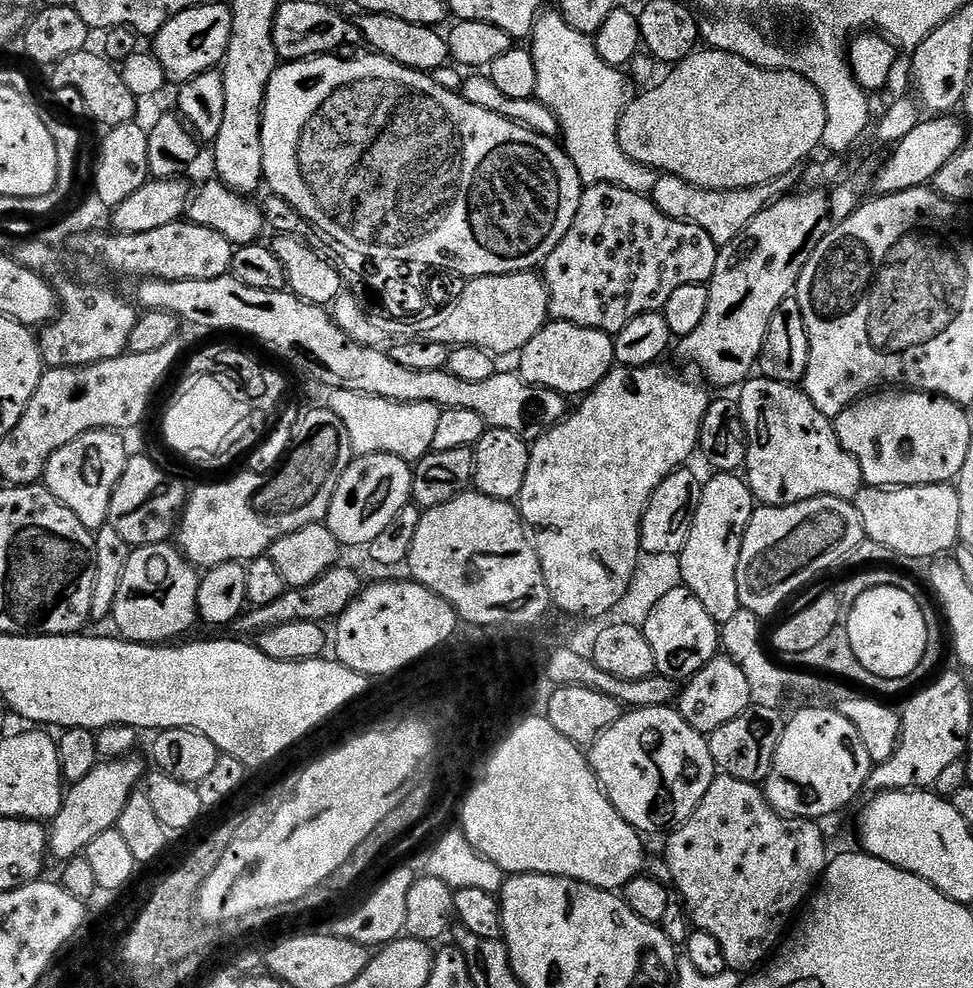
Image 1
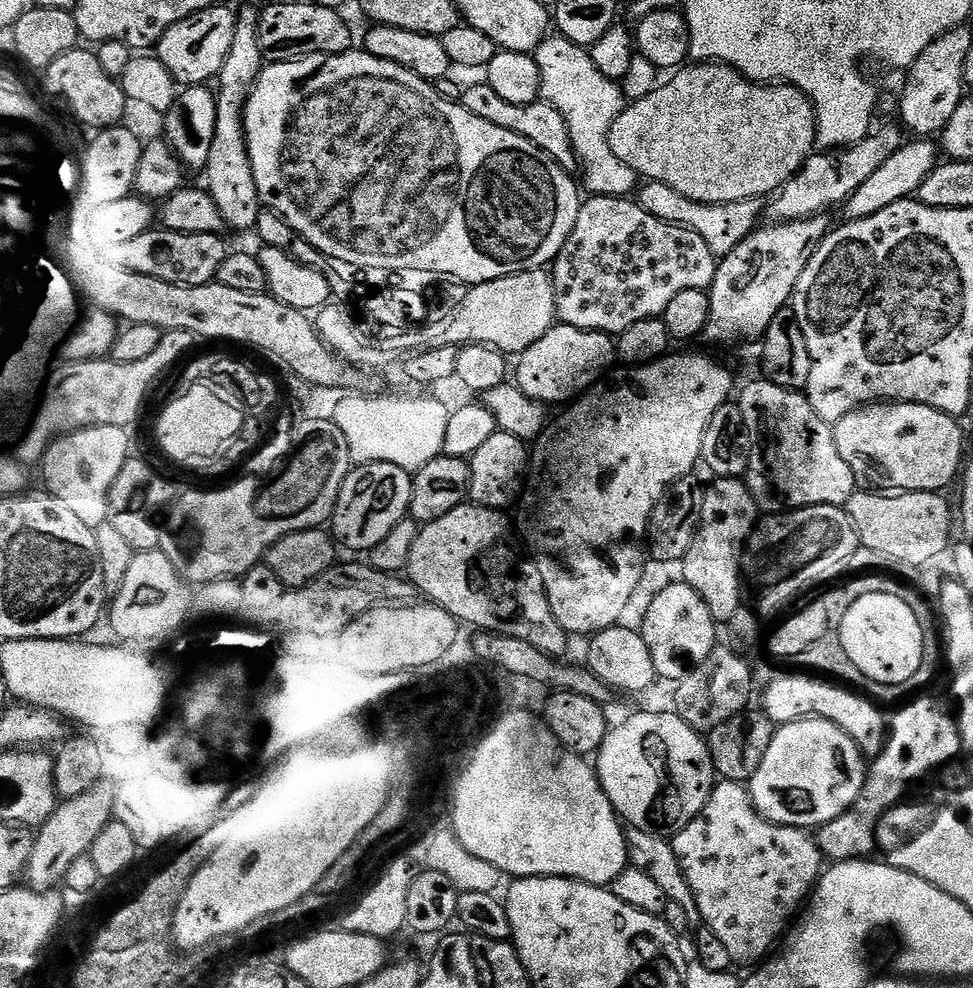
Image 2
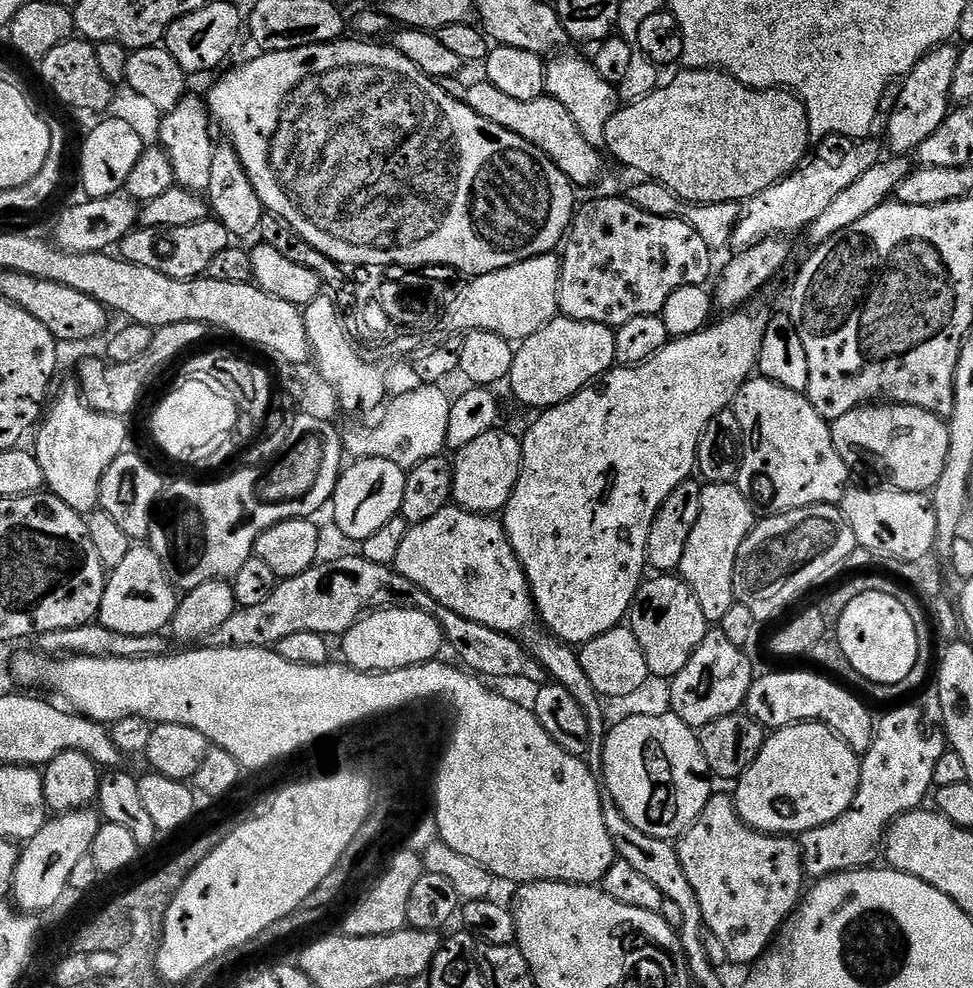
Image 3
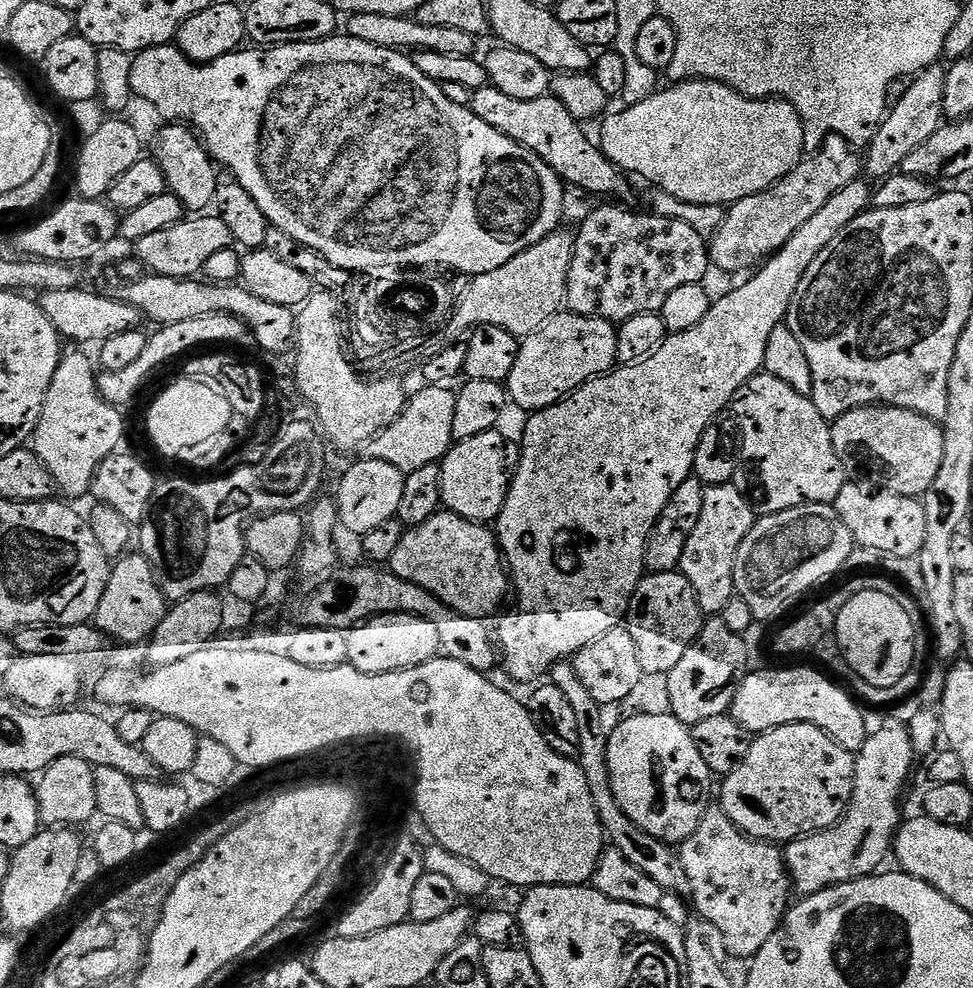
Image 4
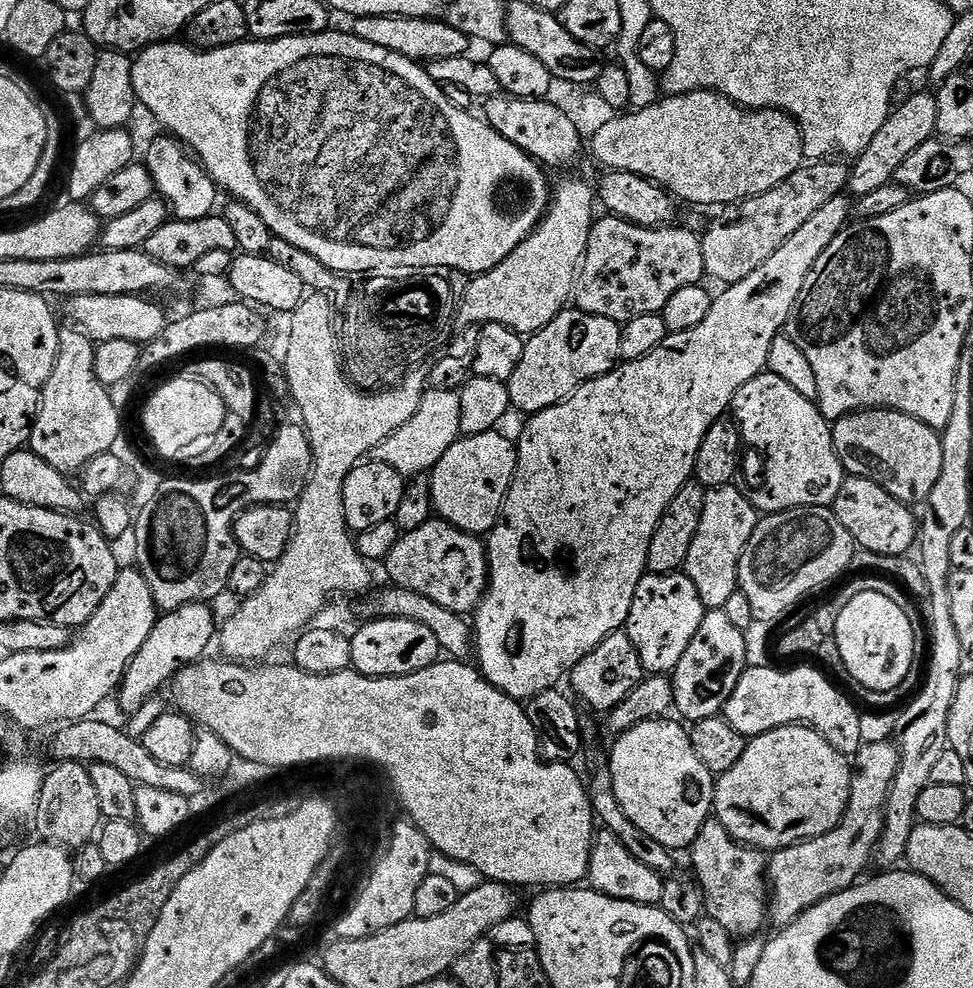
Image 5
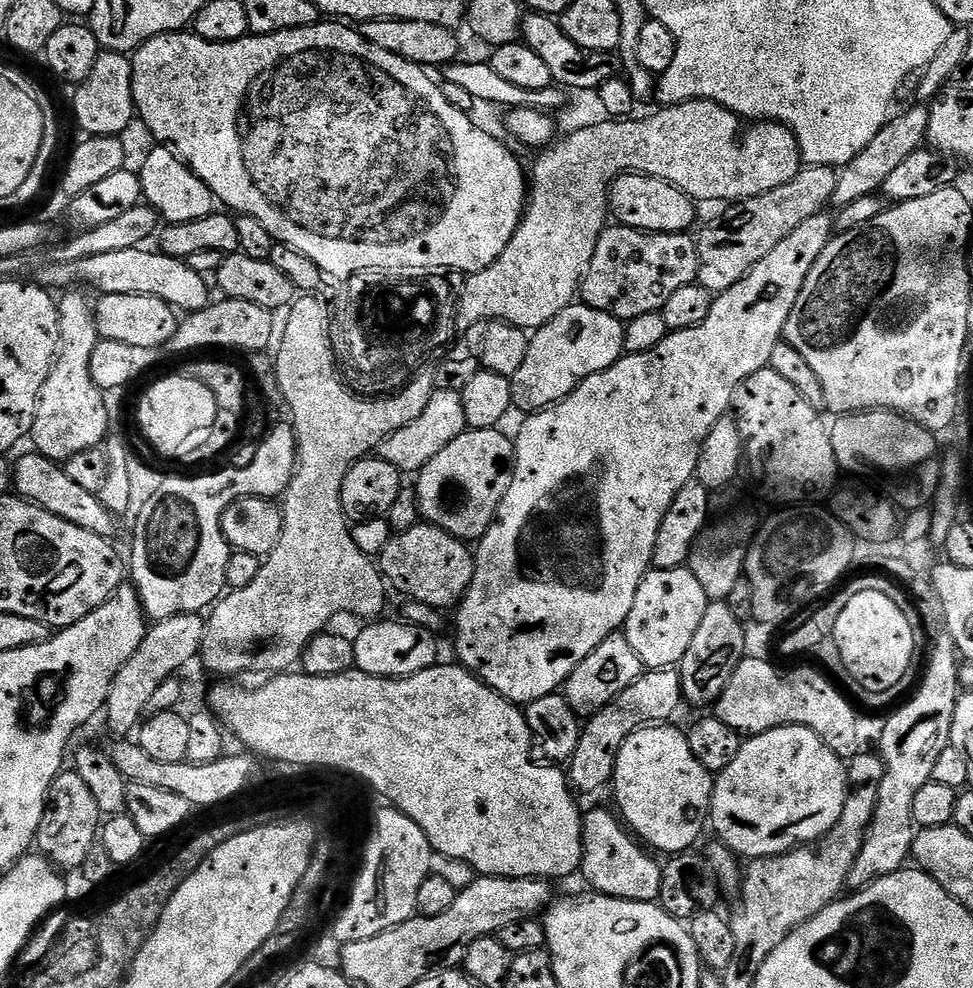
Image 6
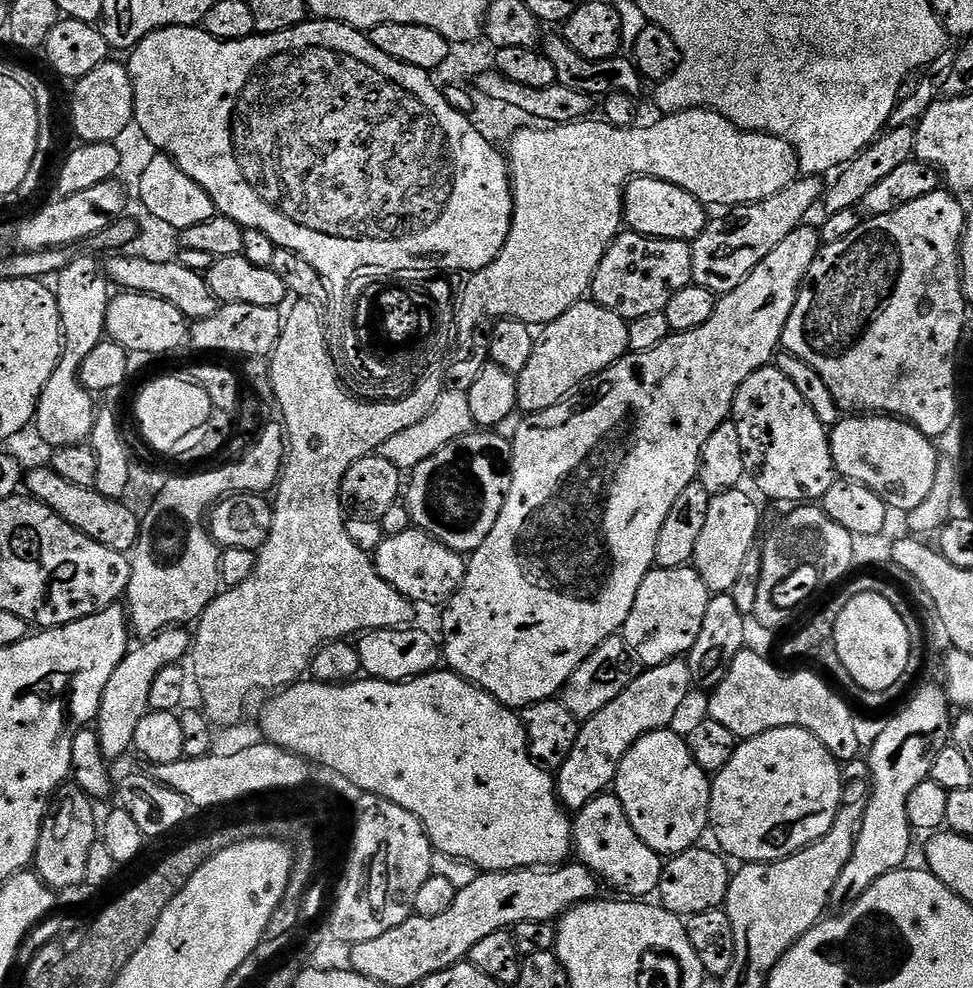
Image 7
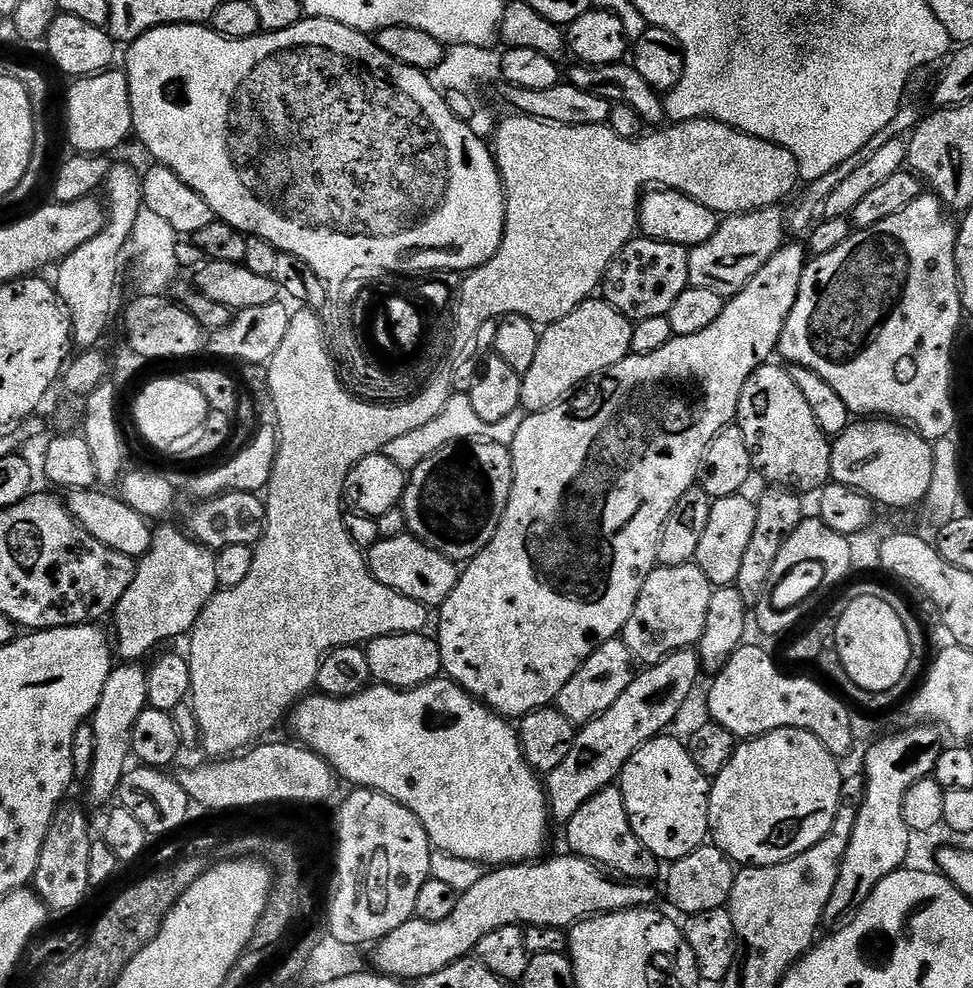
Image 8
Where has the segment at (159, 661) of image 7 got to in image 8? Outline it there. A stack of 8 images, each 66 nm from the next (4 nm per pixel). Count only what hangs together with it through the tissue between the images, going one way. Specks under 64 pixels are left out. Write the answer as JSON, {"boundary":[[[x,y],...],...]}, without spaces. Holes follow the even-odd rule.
{"boundary":[[[120,662],[113,667],[110,678],[106,678],[106,686],[102,686],[102,698],[98,698],[98,706],[92,711],[90,723],[94,730],[94,762],[92,770],[86,778],[88,796],[96,804],[104,804],[120,791],[120,783],[124,777],[132,754],[132,731],[134,722],[138,722],[138,714],[148,707],[146,694],[147,671],[136,662]]]}

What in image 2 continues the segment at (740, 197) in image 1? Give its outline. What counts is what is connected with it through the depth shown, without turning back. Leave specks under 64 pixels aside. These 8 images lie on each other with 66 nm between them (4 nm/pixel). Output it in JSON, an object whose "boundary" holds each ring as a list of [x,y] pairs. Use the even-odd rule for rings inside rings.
{"boundary":[[[657,180],[647,181],[638,192],[638,203],[647,210],[664,221],[670,221],[676,224],[682,224],[687,228],[692,228],[696,233],[705,238],[707,246],[718,258],[722,258],[738,246],[742,241],[755,231],[759,223],[758,214],[763,204],[759,199],[752,198],[748,200],[738,200],[732,203],[704,204],[697,203],[694,200],[678,194],[677,191],[666,183],[660,183]]]}

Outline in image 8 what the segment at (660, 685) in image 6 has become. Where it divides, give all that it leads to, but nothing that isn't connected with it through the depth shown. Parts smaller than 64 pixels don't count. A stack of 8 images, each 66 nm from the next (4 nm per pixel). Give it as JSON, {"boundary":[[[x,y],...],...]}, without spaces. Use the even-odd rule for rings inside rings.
{"boundary":[[[684,648],[670,654],[665,660],[649,664],[626,686],[622,698],[610,706],[598,718],[583,725],[570,746],[570,754],[546,776],[548,807],[553,821],[567,822],[594,794],[613,787],[619,781],[620,772],[630,758],[655,736],[667,733],[692,696],[696,679],[702,676],[699,655],[693,649]]]}

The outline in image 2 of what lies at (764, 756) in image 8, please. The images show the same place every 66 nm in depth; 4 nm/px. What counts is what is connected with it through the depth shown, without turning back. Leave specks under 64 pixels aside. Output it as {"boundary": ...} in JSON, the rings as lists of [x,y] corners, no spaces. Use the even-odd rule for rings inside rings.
{"boundary":[[[810,716],[807,720],[795,720],[777,727],[770,742],[770,750],[766,750],[766,758],[762,758],[762,766],[758,766],[746,787],[758,814],[762,814],[764,820],[782,826],[818,830],[823,824],[841,816],[856,801],[864,785],[865,775],[866,757],[858,750],[854,738],[834,726],[834,722]]]}

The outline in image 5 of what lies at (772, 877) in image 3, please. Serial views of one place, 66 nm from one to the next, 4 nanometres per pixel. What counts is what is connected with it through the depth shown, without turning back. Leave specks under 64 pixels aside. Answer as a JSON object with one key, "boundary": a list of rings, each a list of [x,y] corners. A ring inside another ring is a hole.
{"boundary":[[[710,818],[698,830],[690,849],[692,868],[704,895],[707,915],[719,922],[733,938],[752,938],[764,928],[770,916],[770,885],[766,875],[766,856],[761,849],[739,844],[722,826]]]}

